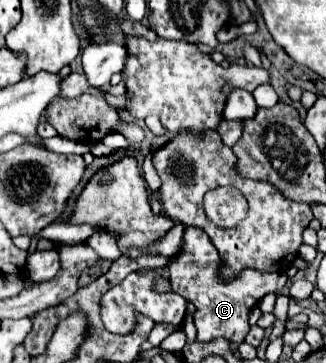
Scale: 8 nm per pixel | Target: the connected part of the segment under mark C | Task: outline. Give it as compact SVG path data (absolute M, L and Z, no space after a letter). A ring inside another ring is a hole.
M184 226L184 248L176 256L170 256L168 262L168 280L172 284L172 290L180 296L184 296L188 302L196 306L194 324L198 330L198 340L208 342L214 338L226 338L230 342L242 344L250 324L248 324L248 312L260 302L262 296L268 292L280 292L280 288L286 284L288 276L284 272L256 272L256 270L244 270L234 280L220 280L218 276L218 252L212 246L208 234L196 226Z

